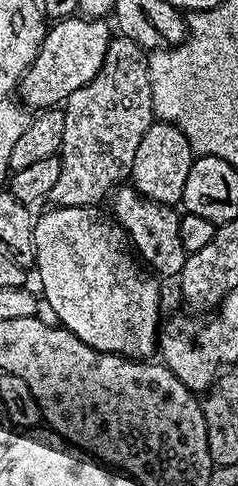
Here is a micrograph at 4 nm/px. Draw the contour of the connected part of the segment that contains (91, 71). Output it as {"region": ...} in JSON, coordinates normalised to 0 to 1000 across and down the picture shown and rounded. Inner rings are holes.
{"region":[[[361,35],[244,41],[185,72],[164,113],[97,154],[71,181],[76,202],[130,224],[231,224],[277,212],[340,175],[391,167],[475,78],[471,58],[450,51],[429,39]]]}

